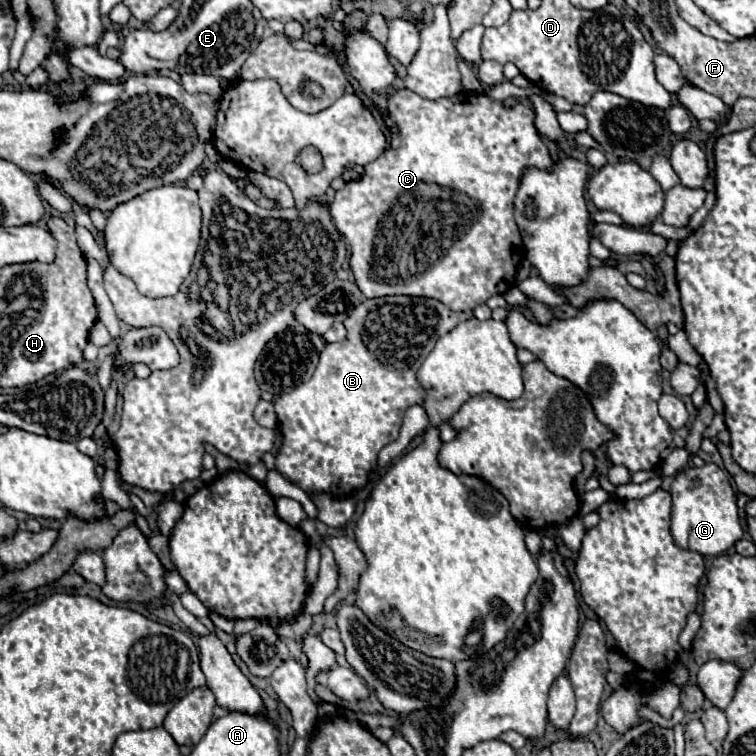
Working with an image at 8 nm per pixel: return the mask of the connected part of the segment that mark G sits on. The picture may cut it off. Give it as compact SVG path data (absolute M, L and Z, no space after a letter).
M715 463L703 467L683 467L669 485L671 493L671 535L677 547L697 551L699 555L719 555L733 547L741 537L743 529L737 515L735 493L729 477Z

